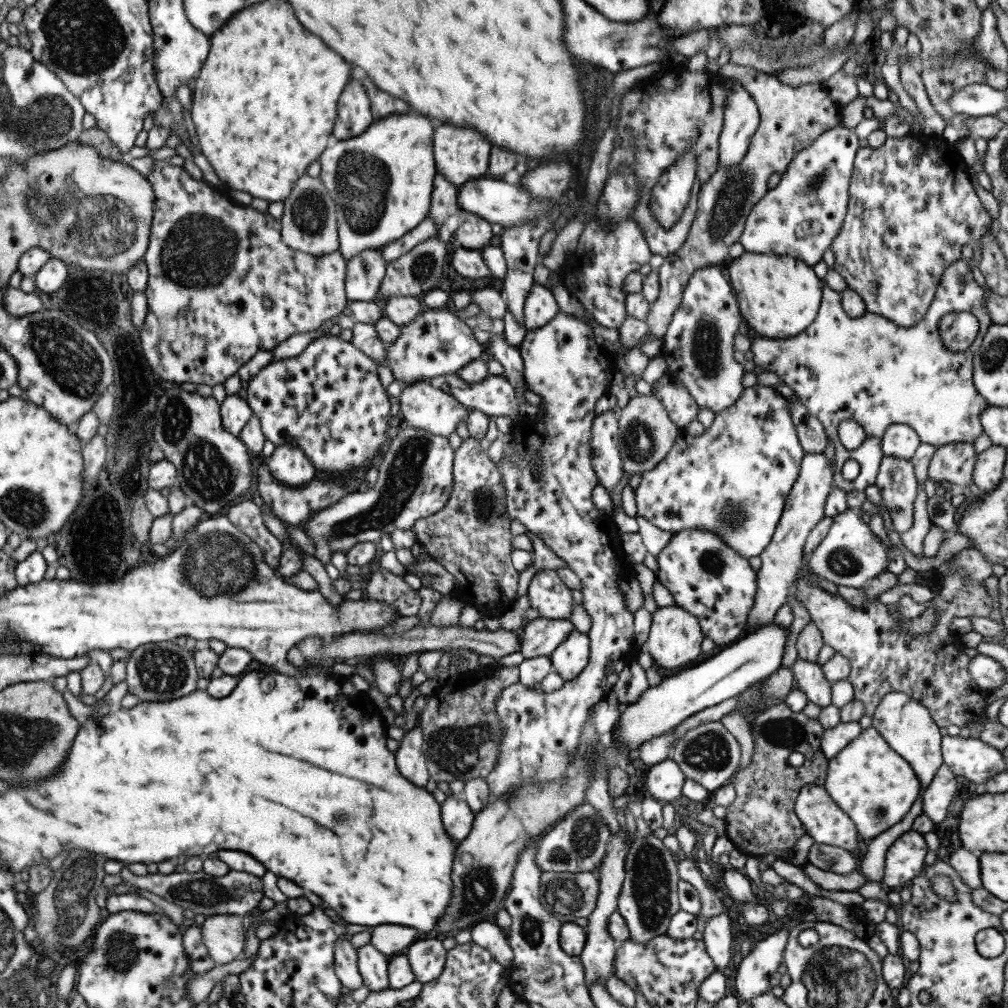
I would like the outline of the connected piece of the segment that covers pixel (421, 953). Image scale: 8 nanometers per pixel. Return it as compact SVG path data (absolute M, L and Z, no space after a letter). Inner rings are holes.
M440 938L415 940L403 954L413 971L414 980L422 984L432 983L441 974L446 959Z

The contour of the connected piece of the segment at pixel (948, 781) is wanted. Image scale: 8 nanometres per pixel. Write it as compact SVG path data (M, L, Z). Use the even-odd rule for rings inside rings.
M942 765L935 771L934 777L921 794L921 813L933 822L941 822L946 815L947 806L951 804L951 798L957 788L956 776Z

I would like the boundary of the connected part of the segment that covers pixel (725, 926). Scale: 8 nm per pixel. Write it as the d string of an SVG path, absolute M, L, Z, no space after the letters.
M727 912L711 916L704 920L701 940L704 942L707 954L717 971L722 971L729 964L729 943L731 932L729 931L730 919Z

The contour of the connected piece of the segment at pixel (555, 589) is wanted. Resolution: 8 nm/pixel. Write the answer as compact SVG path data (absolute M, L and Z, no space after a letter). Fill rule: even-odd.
M543 569L533 574L526 596L530 608L543 618L566 620L570 617L571 593L554 570Z

